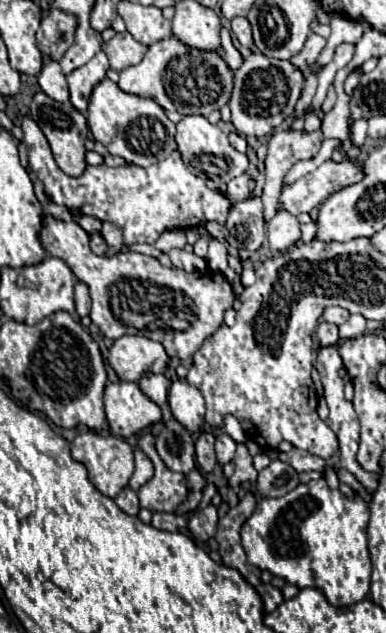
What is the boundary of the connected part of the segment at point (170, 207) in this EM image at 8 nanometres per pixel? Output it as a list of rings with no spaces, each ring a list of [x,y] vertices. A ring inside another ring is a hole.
[[[27,114],[21,120],[23,128],[23,144],[27,146],[29,154],[29,168],[37,174],[43,182],[45,192],[59,204],[59,190],[61,190],[61,204],[65,204],[71,212],[95,216],[101,222],[117,224],[123,230],[125,244],[147,242],[155,244],[155,240],[173,228],[193,228],[203,226],[209,220],[225,224],[231,202],[221,194],[207,188],[205,180],[189,174],[177,150],[163,160],[163,166],[141,168],[141,166],[87,166],[85,174],[79,178],[71,178],[63,174],[63,170],[55,164],[49,142],[35,120]]]

